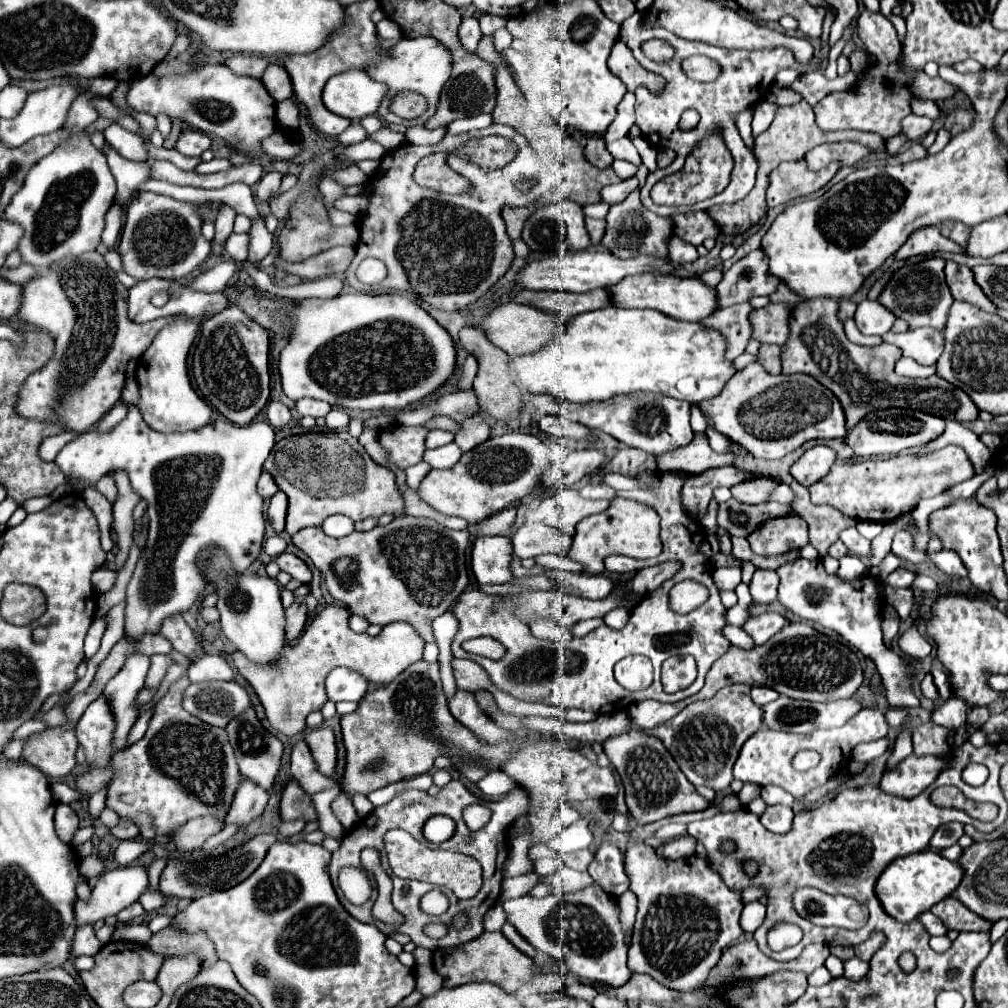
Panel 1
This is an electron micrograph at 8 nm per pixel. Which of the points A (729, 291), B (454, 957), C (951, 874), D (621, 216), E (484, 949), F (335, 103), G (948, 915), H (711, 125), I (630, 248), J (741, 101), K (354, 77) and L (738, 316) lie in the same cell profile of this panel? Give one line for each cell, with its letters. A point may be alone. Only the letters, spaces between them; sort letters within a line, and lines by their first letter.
A
B E
C
D I
F K
G
H J
L

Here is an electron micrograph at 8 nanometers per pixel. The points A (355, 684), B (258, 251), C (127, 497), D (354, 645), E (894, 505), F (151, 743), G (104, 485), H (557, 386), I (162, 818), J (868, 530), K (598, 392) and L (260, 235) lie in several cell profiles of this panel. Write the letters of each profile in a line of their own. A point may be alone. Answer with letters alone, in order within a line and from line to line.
A
B L
C
D
E
F I
G
H K
J

